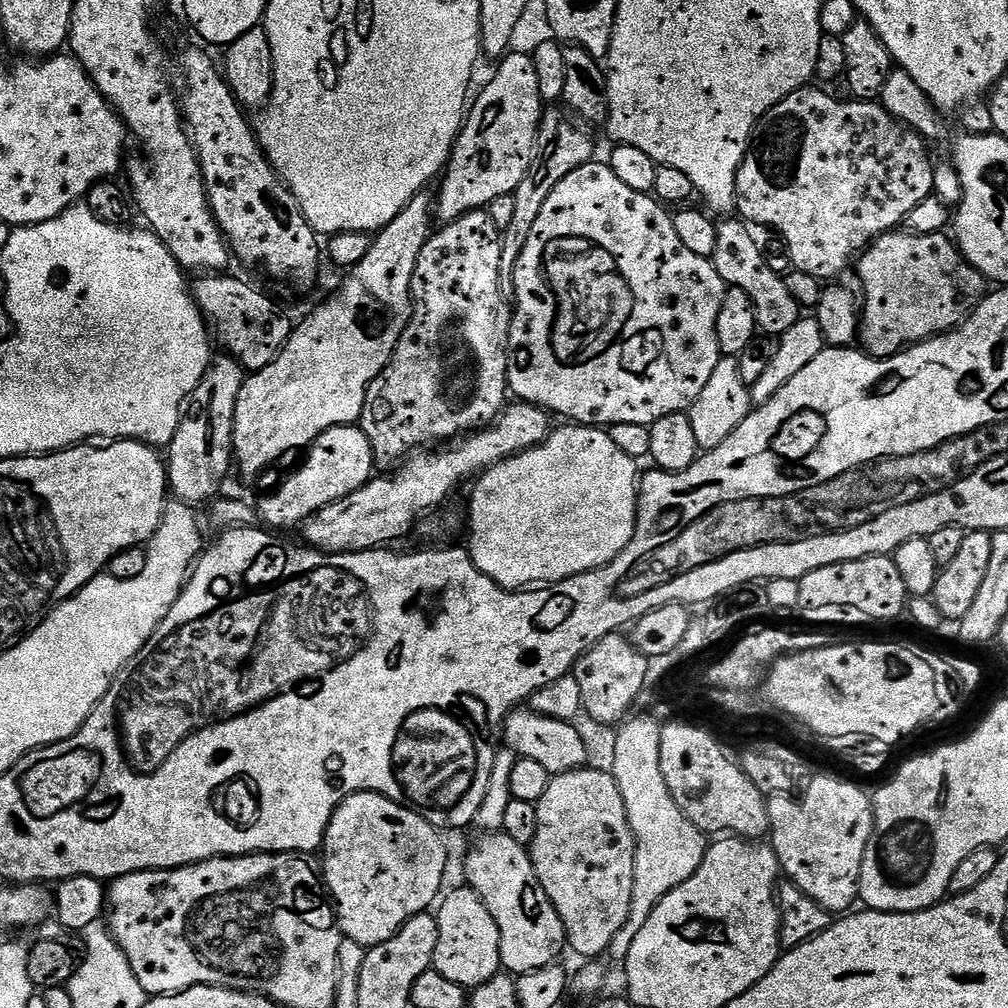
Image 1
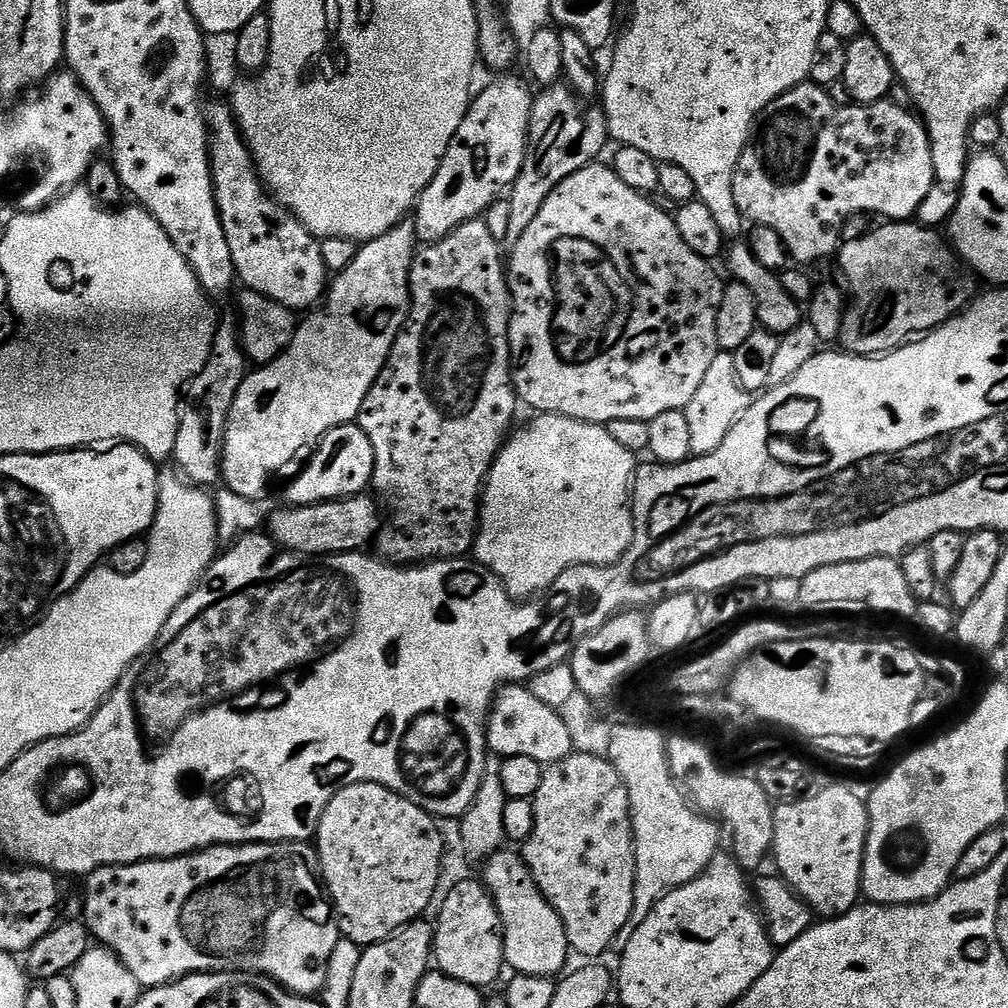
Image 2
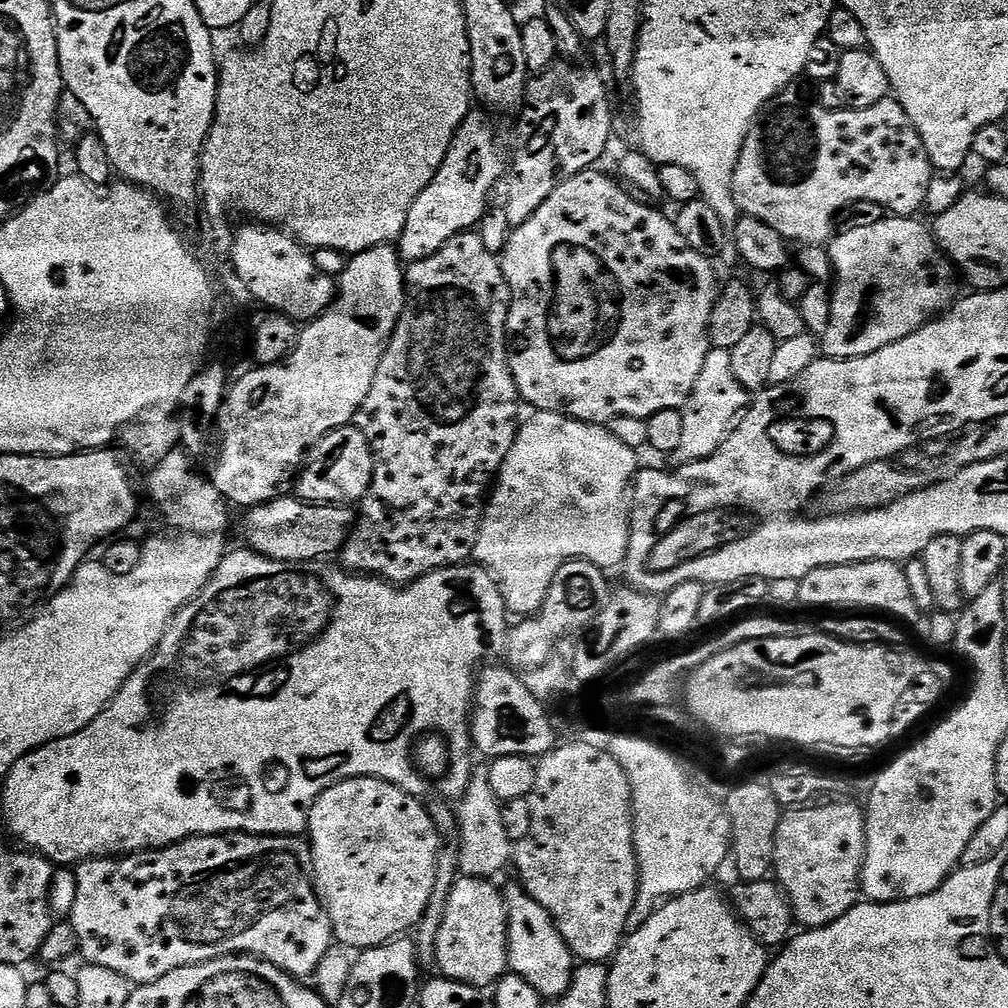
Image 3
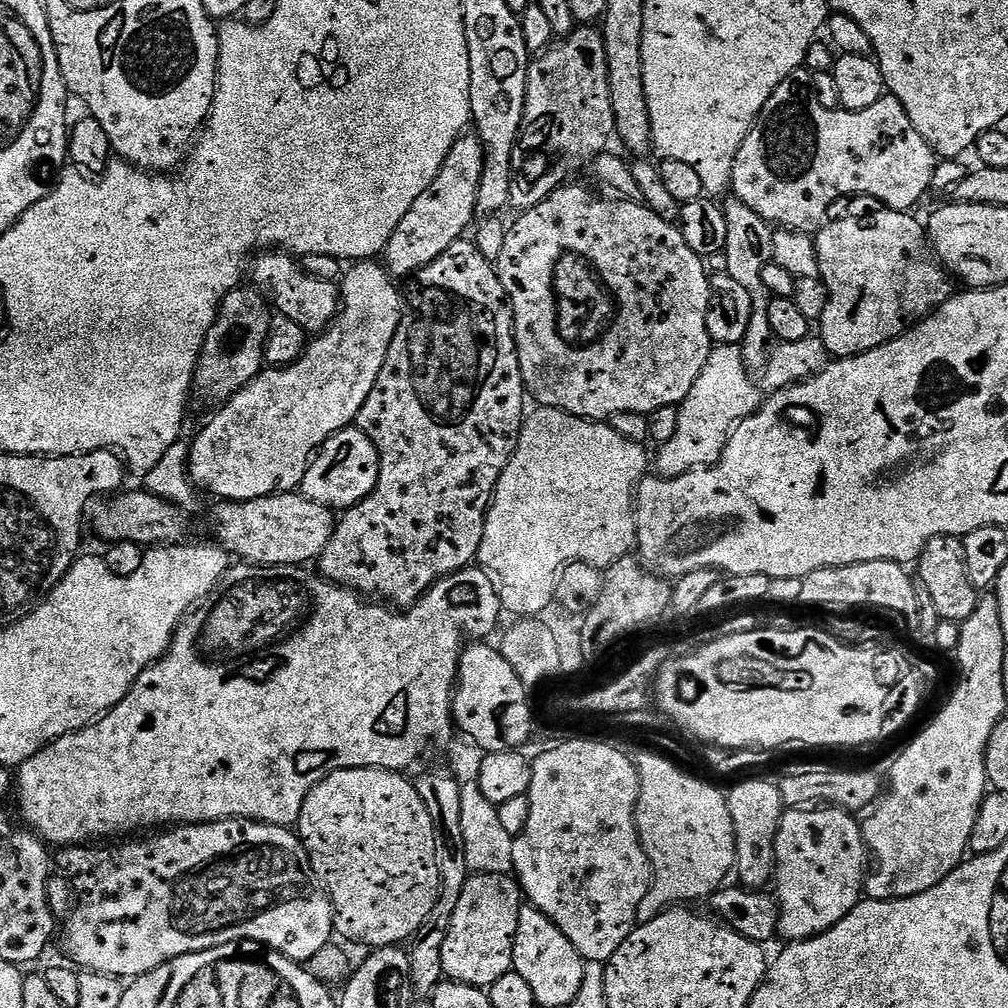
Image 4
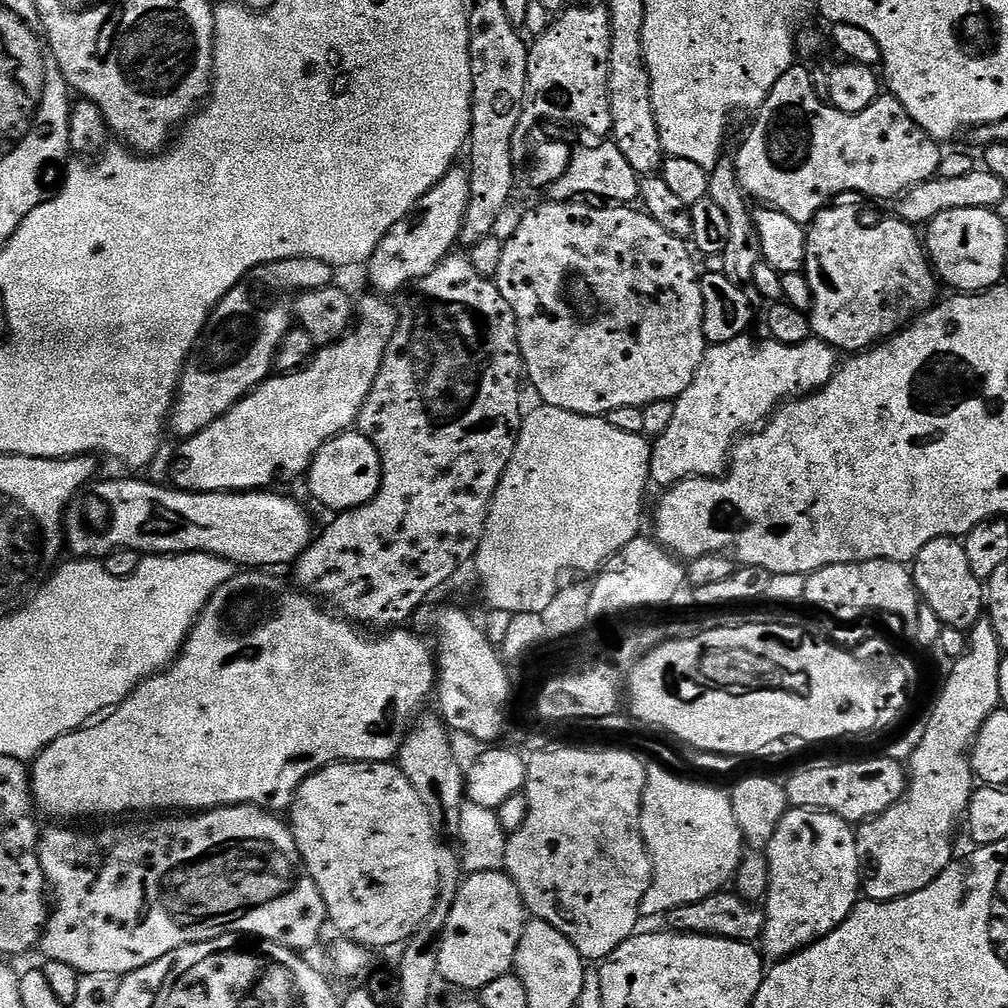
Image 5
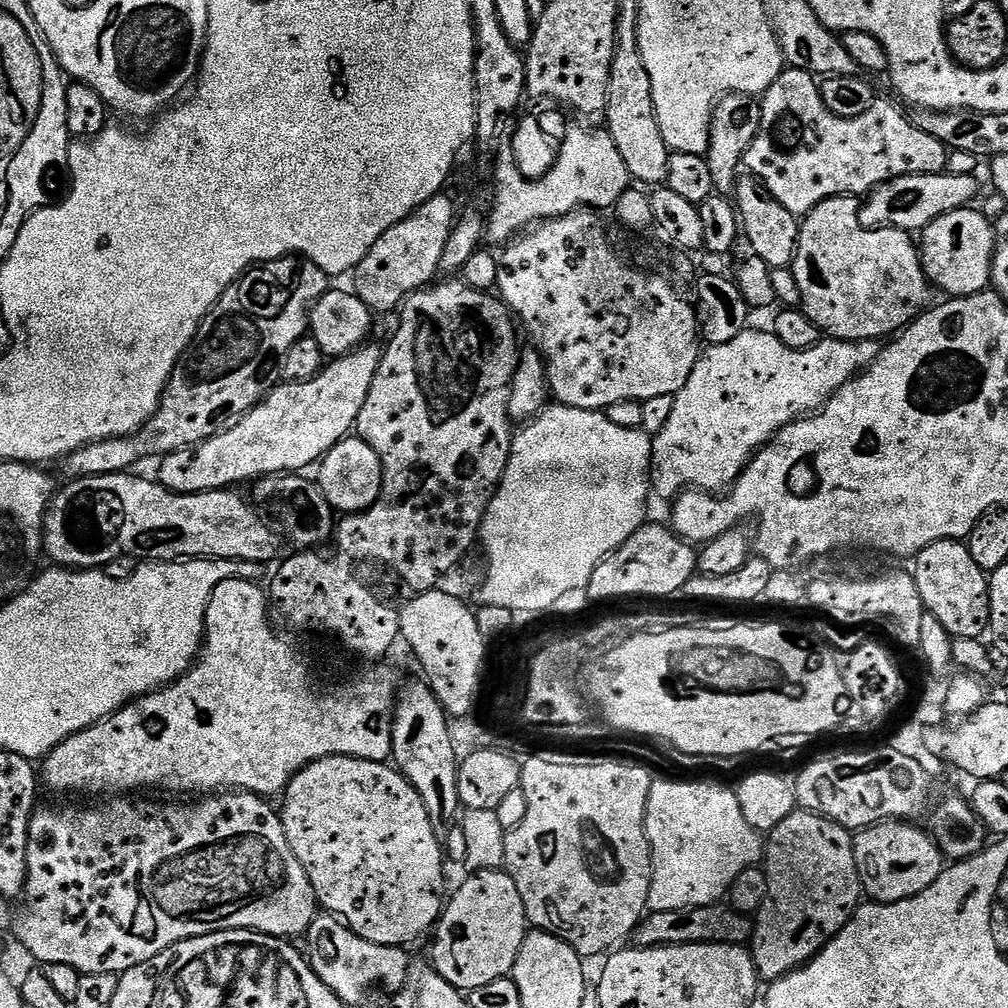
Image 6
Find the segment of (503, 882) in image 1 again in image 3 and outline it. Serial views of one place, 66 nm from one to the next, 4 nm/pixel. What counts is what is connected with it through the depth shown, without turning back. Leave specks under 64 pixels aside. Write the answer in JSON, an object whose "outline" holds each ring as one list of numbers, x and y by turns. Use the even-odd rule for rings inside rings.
{"outline":[[513,882,503,889,503,893,508,907,508,968,511,975,526,978,526,982,545,998,563,995,571,985,574,957,556,923,538,902,534,902,534,898,530,898,523,884]]}

